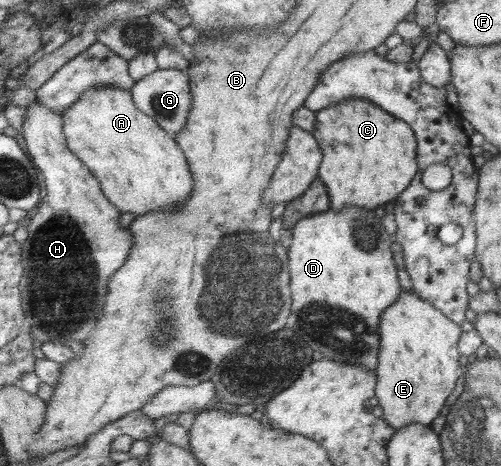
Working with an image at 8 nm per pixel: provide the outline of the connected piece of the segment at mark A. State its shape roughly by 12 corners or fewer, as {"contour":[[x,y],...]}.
{"contour":[[119,87],[62,118],[105,196],[141,216],[182,207],[189,162]]}

